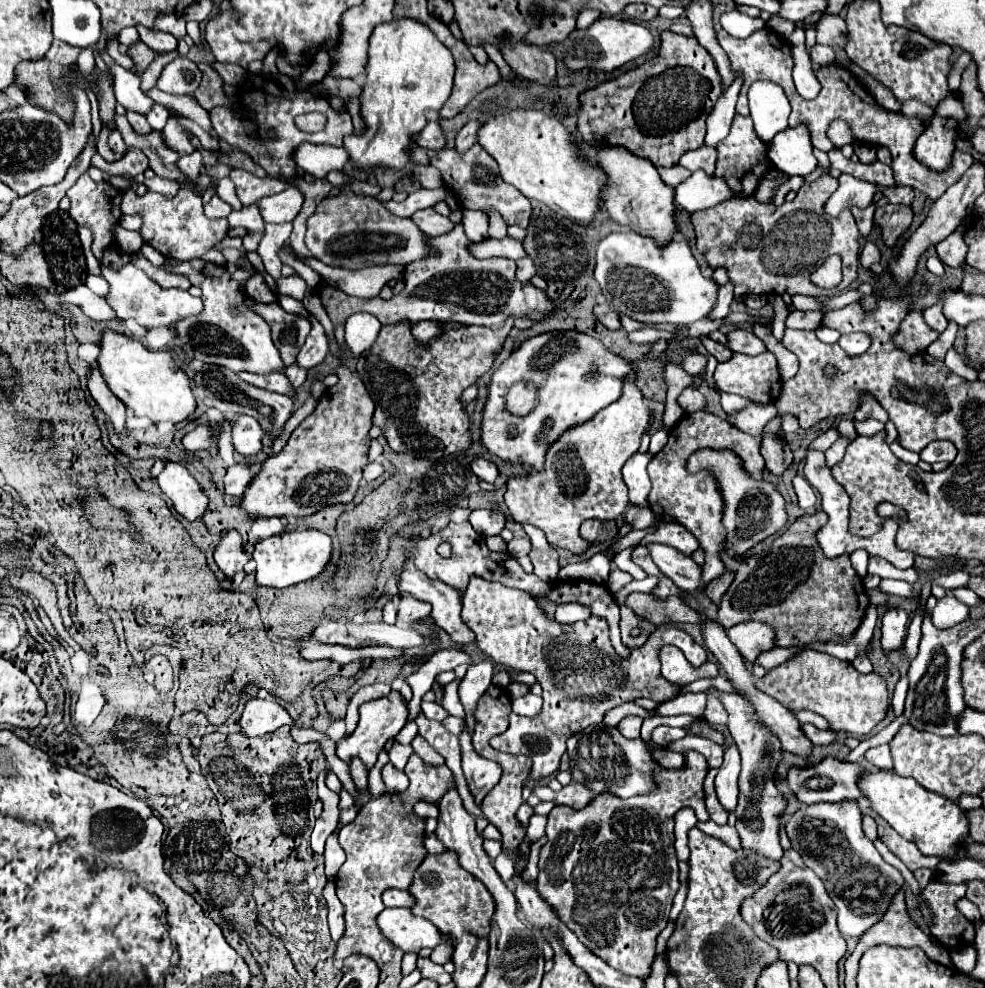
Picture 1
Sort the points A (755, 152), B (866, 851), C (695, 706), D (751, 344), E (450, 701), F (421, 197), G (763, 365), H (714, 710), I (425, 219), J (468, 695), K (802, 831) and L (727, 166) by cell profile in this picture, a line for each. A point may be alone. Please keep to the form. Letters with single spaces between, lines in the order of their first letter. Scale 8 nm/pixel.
A L
B K
C
D
E
F
G
H
I
J

